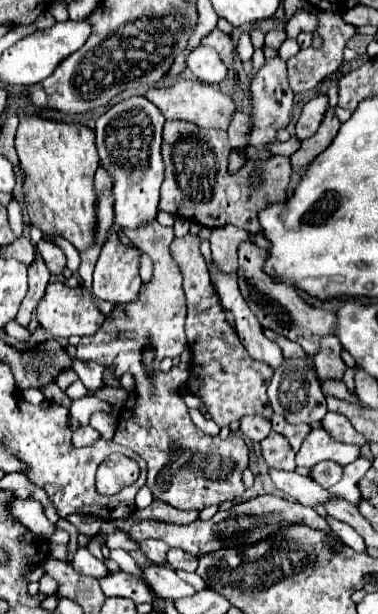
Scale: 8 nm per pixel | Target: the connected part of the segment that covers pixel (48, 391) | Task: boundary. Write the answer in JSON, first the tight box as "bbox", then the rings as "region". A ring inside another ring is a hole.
{"bbox":[40,382,71,409],"region":[[[55,382],[49,383],[40,388],[46,399],[55,401],[58,405],[62,405],[67,409],[71,406],[71,399],[62,391]]]}

